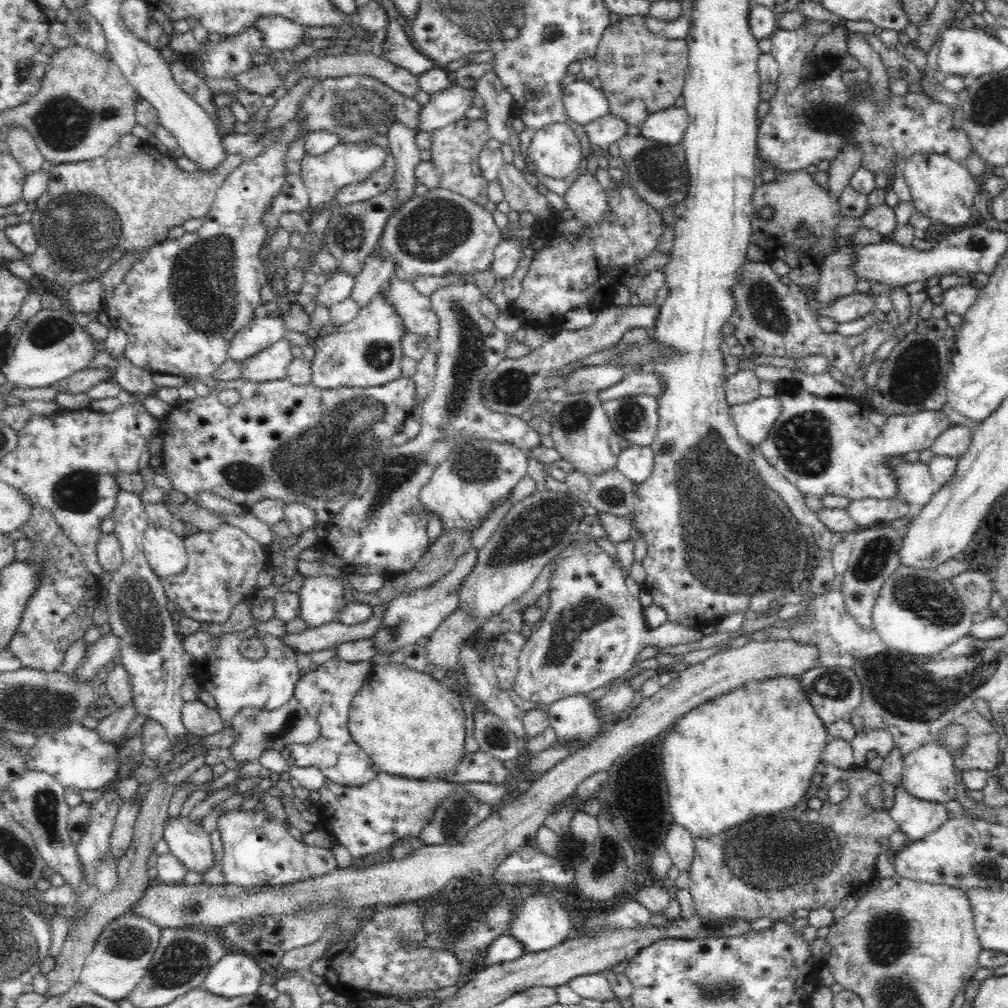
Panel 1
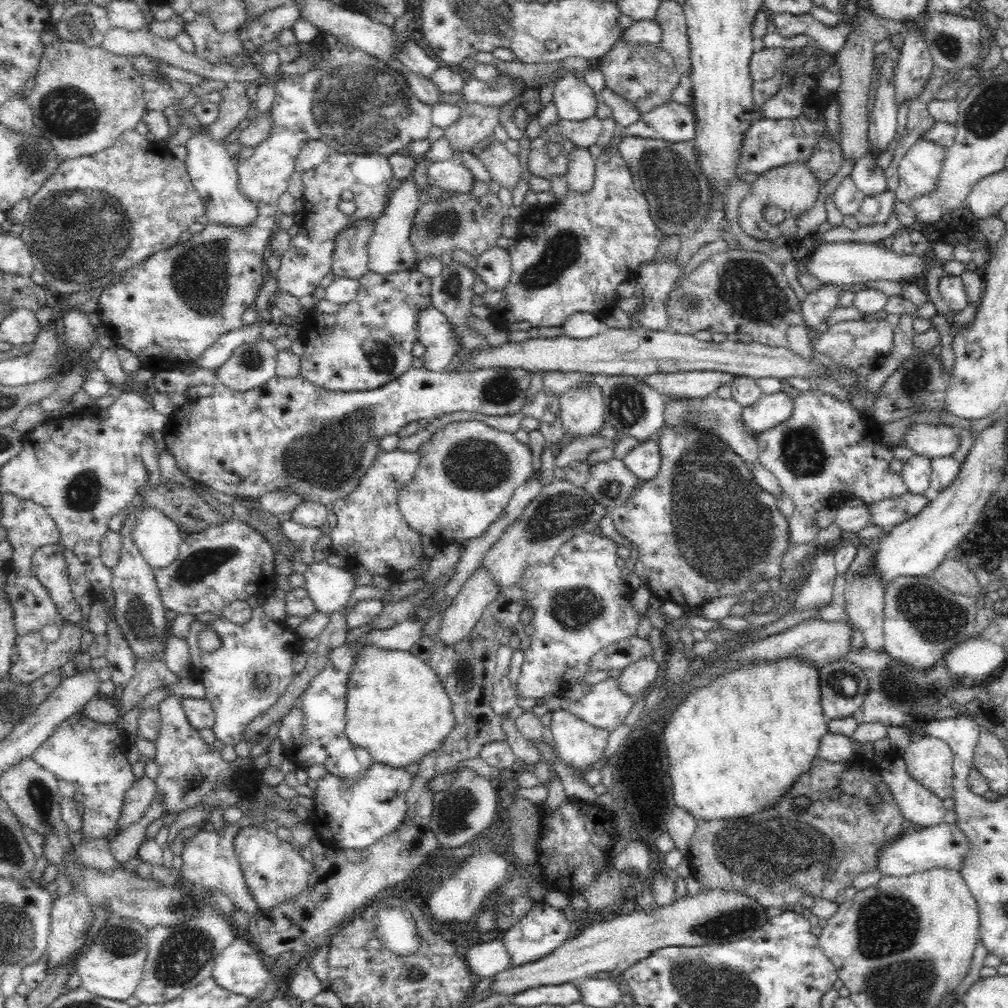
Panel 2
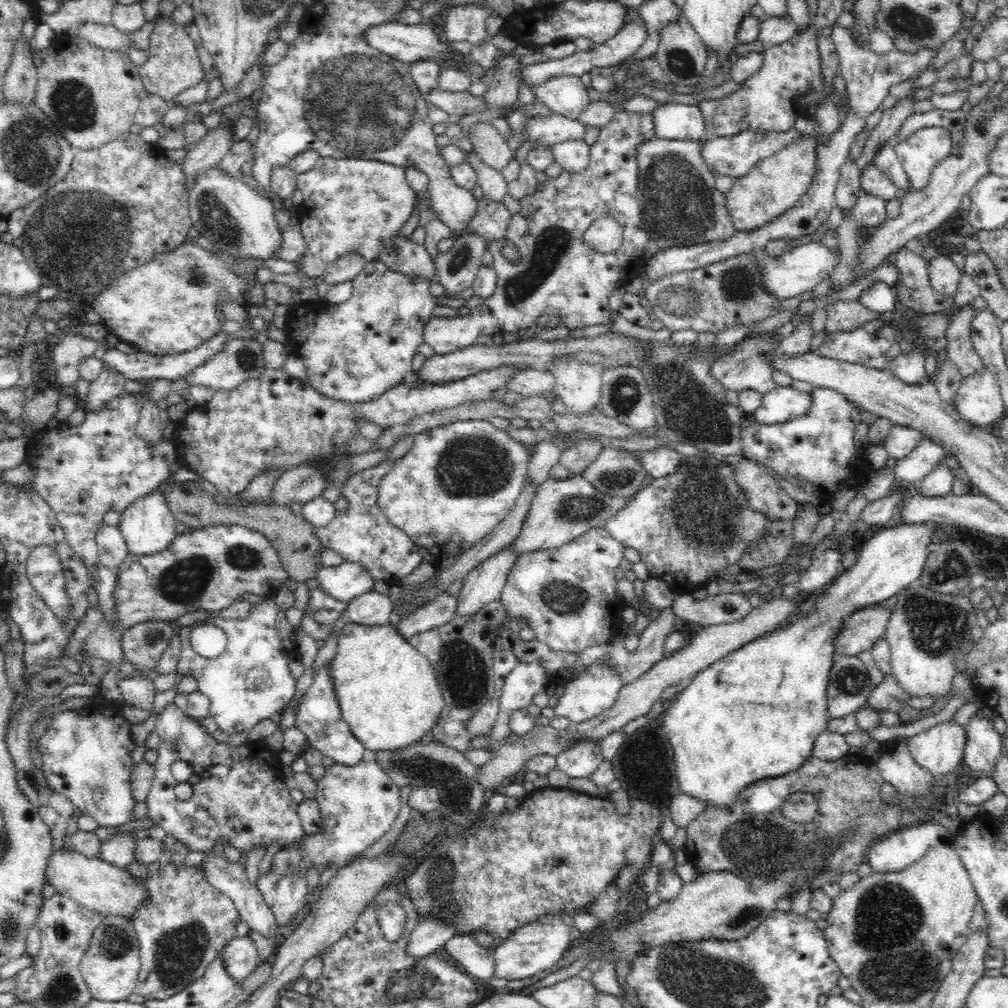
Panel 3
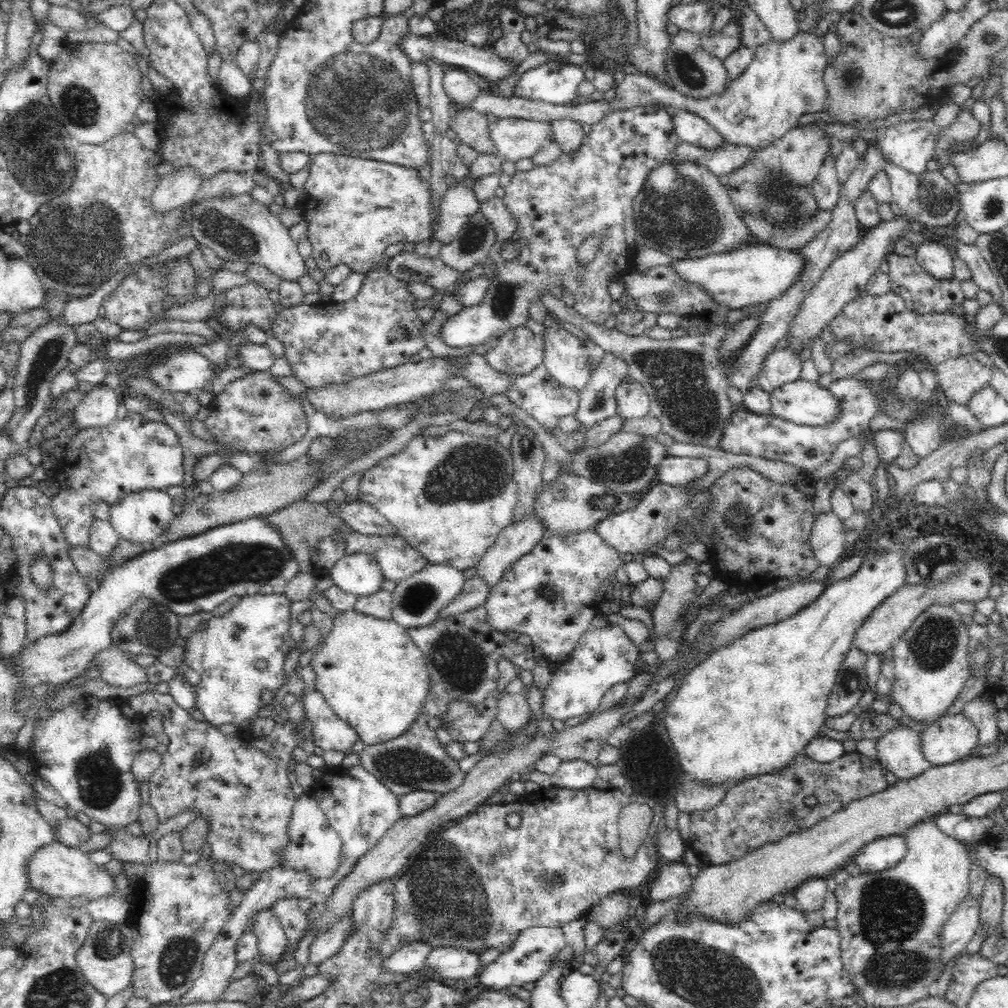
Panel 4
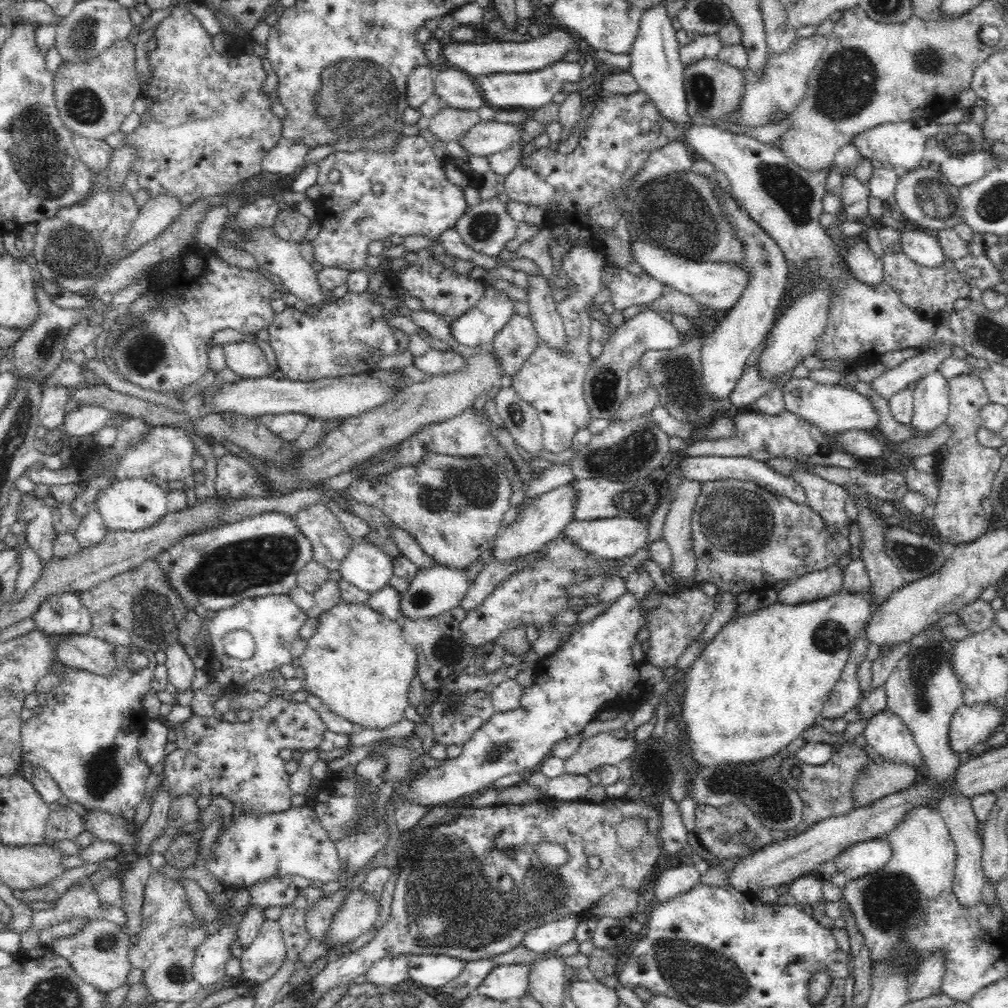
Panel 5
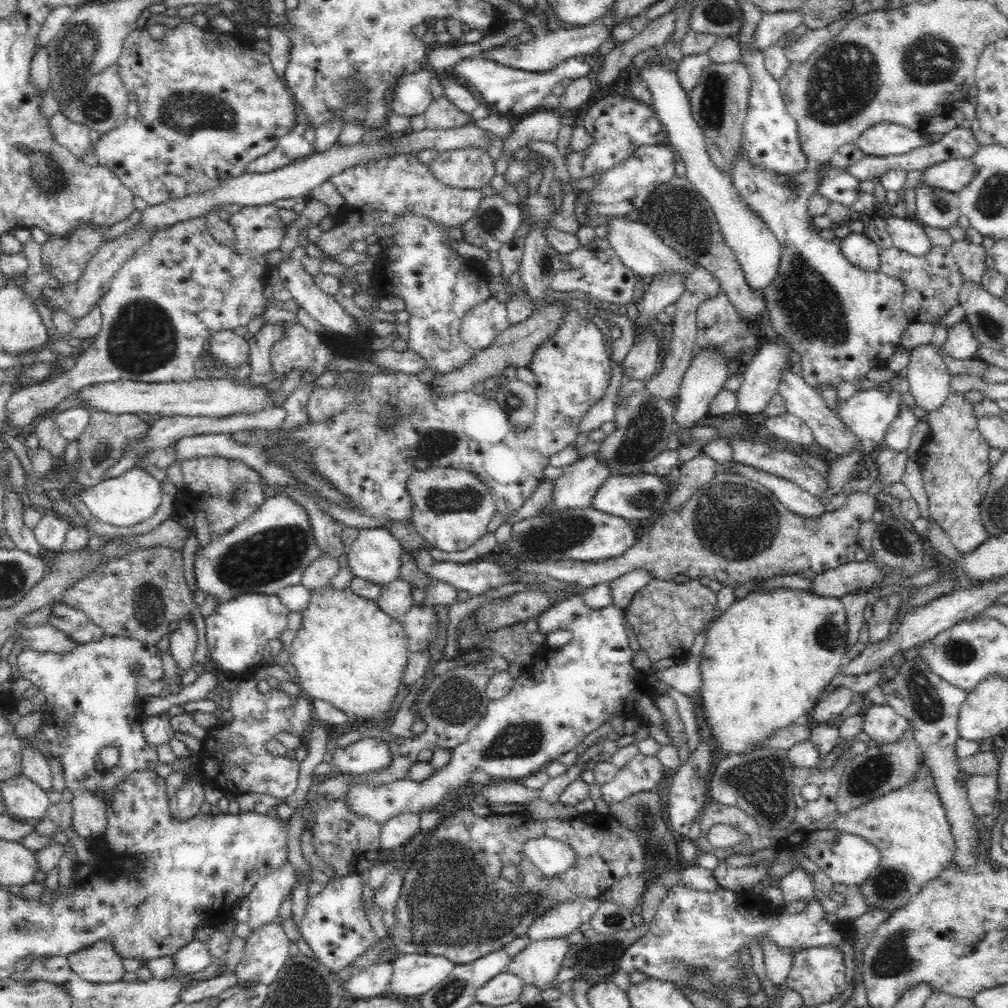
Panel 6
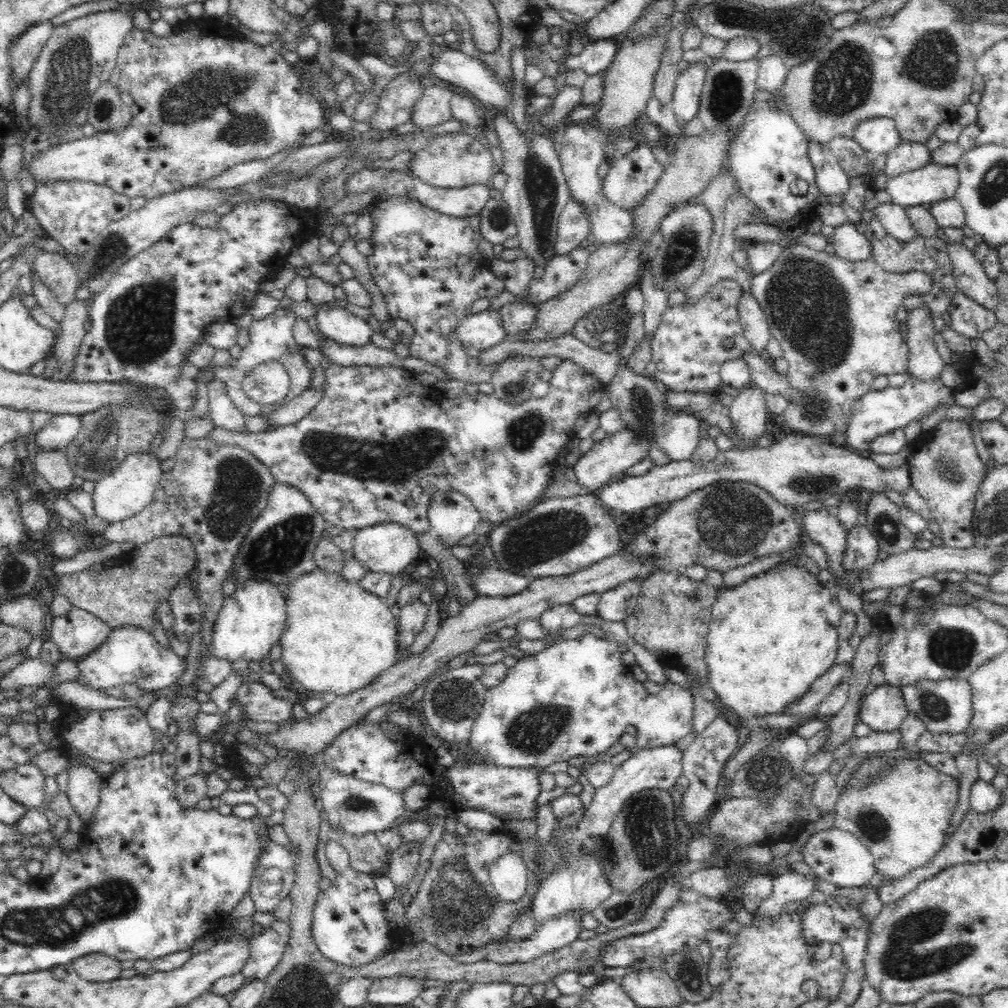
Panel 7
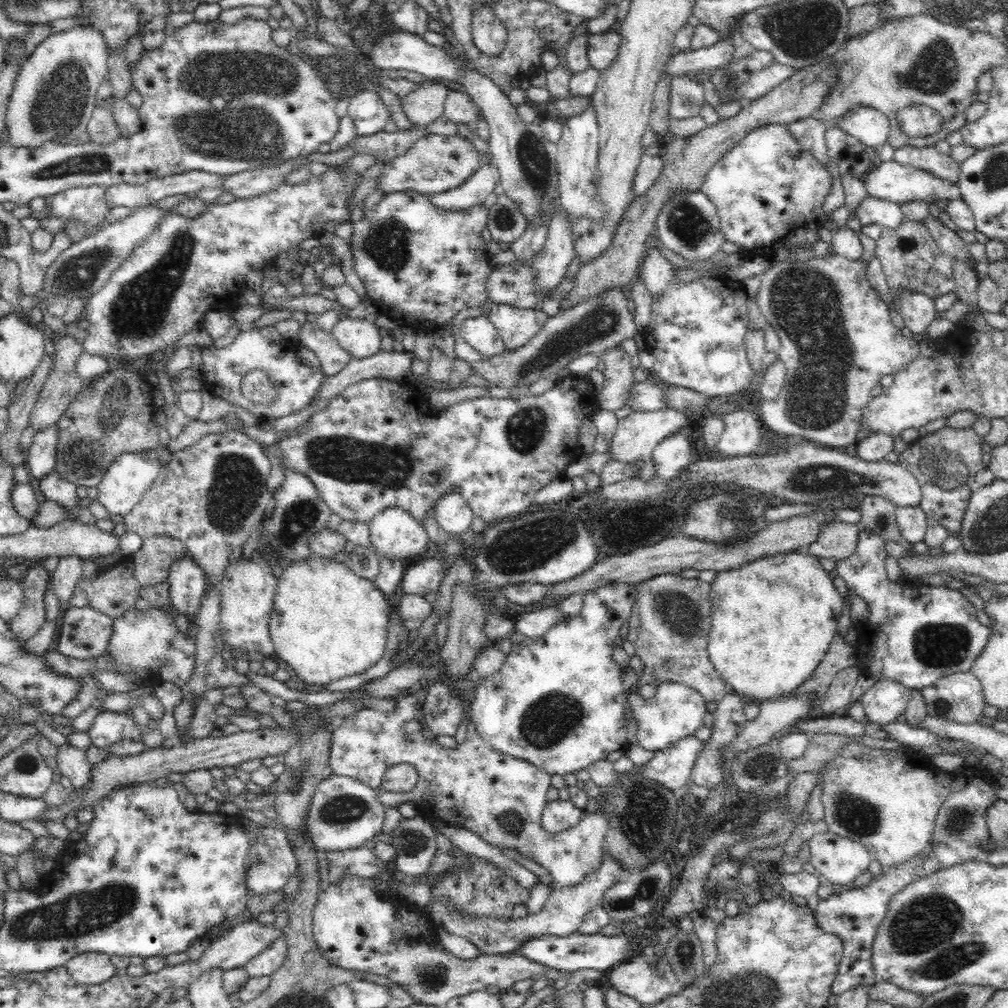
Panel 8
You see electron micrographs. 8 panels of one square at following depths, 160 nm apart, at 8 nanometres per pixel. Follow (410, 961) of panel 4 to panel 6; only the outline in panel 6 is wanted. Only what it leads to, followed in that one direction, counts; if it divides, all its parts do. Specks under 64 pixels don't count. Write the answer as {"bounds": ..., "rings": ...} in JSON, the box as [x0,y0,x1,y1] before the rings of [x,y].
{"bounds":[345,961,394,999],"rings":[[[392,961],[379,962],[351,976],[345,982],[346,988],[354,999],[384,996],[392,982],[392,974],[394,974]]]}

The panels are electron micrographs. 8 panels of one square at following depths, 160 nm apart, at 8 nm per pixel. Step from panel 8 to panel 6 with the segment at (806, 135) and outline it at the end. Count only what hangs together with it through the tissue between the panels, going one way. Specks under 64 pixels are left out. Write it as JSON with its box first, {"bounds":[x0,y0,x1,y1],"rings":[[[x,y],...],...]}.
{"bounds":[817,169,860,208],"rings":[[[830,169],[820,181],[817,194],[826,196],[830,203],[838,203],[852,208],[858,199],[860,181],[850,173],[840,169]]]}

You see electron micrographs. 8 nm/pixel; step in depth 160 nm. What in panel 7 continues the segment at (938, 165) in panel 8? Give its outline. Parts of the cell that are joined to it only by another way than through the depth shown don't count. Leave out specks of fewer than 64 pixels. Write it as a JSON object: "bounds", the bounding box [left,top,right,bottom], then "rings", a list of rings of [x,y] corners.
{"bounds":[884,140,930,180],"rings":[[[904,140],[886,155],[884,173],[888,180],[899,174],[922,168],[928,163],[930,163],[930,151],[924,143]]]}

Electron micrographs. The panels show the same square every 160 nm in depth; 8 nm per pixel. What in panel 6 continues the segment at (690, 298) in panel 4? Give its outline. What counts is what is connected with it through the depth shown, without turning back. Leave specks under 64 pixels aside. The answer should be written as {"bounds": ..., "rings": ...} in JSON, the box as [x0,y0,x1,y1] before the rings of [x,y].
{"bounds":[549,238,636,306],"rings":[[[596,238],[585,247],[580,246],[568,254],[559,253],[558,255],[565,267],[552,277],[549,288],[553,295],[566,295],[574,290],[582,290],[591,294],[594,300],[606,300],[617,306],[627,305],[636,300],[634,296],[636,274],[615,254],[608,240]]]}

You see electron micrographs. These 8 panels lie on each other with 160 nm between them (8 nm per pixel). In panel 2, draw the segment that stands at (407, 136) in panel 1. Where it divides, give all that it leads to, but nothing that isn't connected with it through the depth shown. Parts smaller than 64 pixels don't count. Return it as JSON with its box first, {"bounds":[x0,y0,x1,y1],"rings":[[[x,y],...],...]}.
{"bounds":[368,170,420,275],"rings":[[[414,170],[400,179],[400,185],[393,190],[391,197],[384,206],[384,212],[376,220],[376,230],[370,238],[368,271],[387,275],[388,273],[400,272],[413,269],[412,262],[416,253],[409,242],[410,228],[414,214],[418,210],[420,189],[414,179]]]}

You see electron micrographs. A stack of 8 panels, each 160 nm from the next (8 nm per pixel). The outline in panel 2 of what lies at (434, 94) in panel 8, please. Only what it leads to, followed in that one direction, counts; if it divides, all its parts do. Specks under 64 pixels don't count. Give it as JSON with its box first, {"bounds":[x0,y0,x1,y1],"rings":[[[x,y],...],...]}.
{"bounds":[477,139,523,191],"rings":[[[496,139],[477,156],[488,169],[492,180],[498,181],[500,186],[512,191],[522,179],[523,169],[518,156],[508,152]]]}

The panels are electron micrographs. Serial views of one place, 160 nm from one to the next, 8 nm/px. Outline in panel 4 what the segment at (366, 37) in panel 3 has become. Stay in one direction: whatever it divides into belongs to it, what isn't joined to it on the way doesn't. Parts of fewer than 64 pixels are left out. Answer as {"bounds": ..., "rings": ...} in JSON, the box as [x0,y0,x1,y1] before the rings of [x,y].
{"bounds":[396,30,514,81],"rings":[[[410,30],[401,39],[401,42],[396,45],[404,51],[404,55],[412,62],[426,62],[428,59],[431,59],[444,67],[468,68],[468,70],[474,70],[476,74],[480,74],[482,78],[488,78],[489,81],[498,81],[499,78],[510,76],[514,72],[508,61],[504,61],[496,55],[492,45],[473,47],[459,40],[451,40],[444,35],[418,36],[415,33],[410,33]]]}

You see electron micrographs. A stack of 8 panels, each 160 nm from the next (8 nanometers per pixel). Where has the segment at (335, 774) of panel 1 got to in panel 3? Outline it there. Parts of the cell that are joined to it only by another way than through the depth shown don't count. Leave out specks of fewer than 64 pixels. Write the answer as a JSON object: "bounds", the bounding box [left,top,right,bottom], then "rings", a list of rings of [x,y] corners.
{"bounds":[296,660,366,766],"rings":[[[331,660],[315,670],[313,681],[300,698],[296,710],[296,727],[304,733],[307,746],[319,750],[324,757],[332,758],[336,764],[352,766],[358,764],[366,752],[365,746],[352,734],[349,724],[342,719],[331,675]]]}

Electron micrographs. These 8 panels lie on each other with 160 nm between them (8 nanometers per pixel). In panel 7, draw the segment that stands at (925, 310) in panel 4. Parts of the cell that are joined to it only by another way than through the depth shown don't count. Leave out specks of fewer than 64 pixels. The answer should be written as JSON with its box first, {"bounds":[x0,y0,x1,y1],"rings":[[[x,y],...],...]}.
{"bounds":[871,236,957,320],"rings":[[[886,236],[882,240],[871,243],[873,259],[886,272],[907,273],[910,271],[922,271],[929,274],[933,280],[930,292],[907,296],[903,300],[903,306],[907,314],[918,307],[926,307],[932,320],[949,312],[952,297],[957,293],[956,279],[953,273],[953,264],[948,252],[948,247],[939,237],[925,238],[919,236],[912,242],[899,242],[892,236]]]}

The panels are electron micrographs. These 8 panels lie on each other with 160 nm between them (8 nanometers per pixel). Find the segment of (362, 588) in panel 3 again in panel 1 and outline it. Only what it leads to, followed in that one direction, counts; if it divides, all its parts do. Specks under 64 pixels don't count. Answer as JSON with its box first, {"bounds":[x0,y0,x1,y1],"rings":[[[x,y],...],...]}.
{"bounds":[298,576,346,628],"rings":[[[330,576],[305,577],[298,598],[298,617],[306,628],[317,627],[336,621],[344,606],[346,594],[338,579]]]}

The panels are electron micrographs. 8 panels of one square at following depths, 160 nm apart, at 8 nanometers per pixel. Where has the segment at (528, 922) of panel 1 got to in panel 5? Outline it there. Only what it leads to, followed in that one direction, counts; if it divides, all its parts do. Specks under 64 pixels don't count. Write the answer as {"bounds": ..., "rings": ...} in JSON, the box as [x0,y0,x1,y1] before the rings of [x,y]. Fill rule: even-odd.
{"bounds":[476,915,579,1001],"rings":[[[579,915],[545,923],[543,926],[527,931],[521,945],[528,951],[536,953],[556,951],[563,944],[575,939],[578,924]],[[530,964],[495,965],[476,992],[494,1000],[512,1001],[528,994],[529,982]]]}

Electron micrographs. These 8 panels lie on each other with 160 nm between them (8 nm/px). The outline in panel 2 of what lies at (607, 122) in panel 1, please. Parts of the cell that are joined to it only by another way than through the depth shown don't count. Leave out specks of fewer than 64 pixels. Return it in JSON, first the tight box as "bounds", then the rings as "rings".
{"bounds":[555,115,603,148],"rings":[[[596,115],[583,121],[567,121],[559,118],[555,130],[561,132],[574,145],[588,148],[596,144],[598,136],[602,134],[602,122],[603,120]]]}

